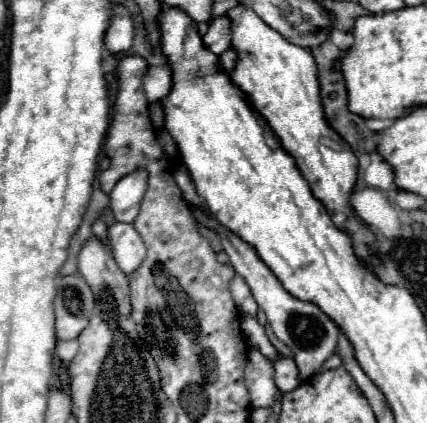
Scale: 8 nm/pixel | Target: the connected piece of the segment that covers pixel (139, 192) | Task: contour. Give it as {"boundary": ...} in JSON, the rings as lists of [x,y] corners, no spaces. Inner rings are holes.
{"boundary":[[[144,169],[132,171],[132,175],[126,175],[116,183],[116,187],[110,193],[110,209],[116,217],[116,221],[122,223],[134,223],[140,201],[148,189],[148,173]]]}

